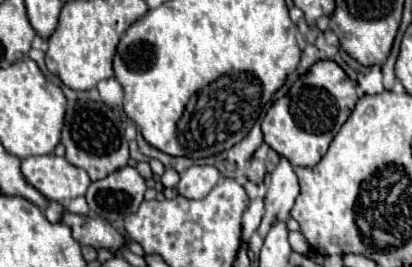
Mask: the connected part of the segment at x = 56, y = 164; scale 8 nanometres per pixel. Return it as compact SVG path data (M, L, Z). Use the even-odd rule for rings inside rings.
M55 154L29 156L21 160L21 172L31 186L55 202L79 198L91 184L85 170Z

